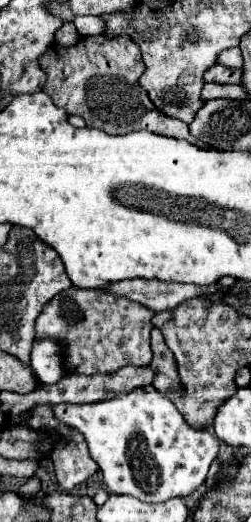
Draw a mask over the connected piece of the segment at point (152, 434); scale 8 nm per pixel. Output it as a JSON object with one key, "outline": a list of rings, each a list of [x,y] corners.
{"outline":[[[131,391],[113,395],[113,399],[89,405],[53,405],[55,417],[67,425],[79,429],[87,443],[89,453],[97,461],[103,473],[107,489],[115,495],[131,495],[145,503],[165,503],[173,497],[189,497],[205,481],[207,471],[217,457],[219,441],[209,431],[197,431],[179,415],[177,407],[159,391]]]}

